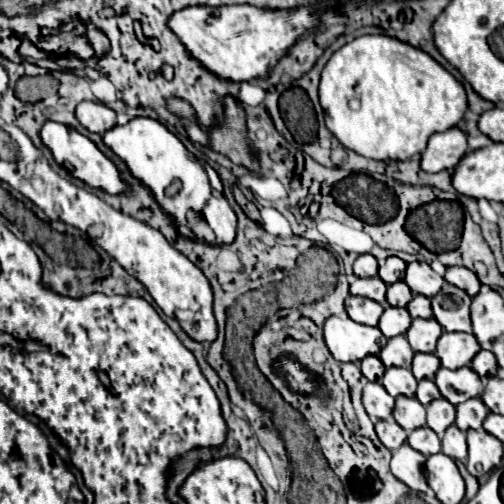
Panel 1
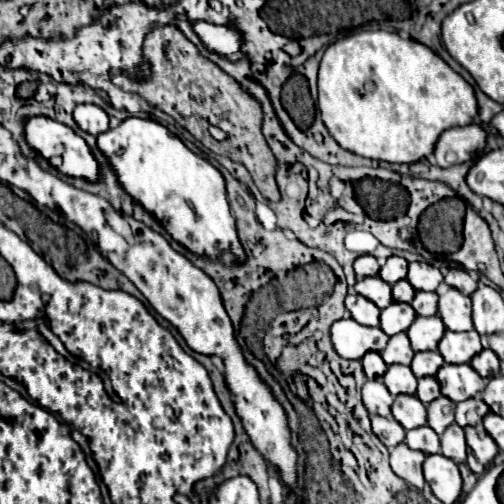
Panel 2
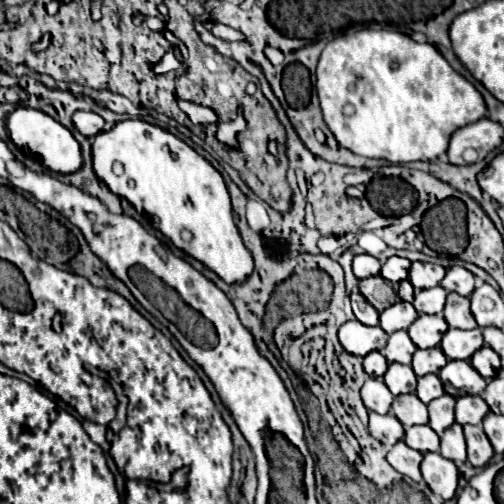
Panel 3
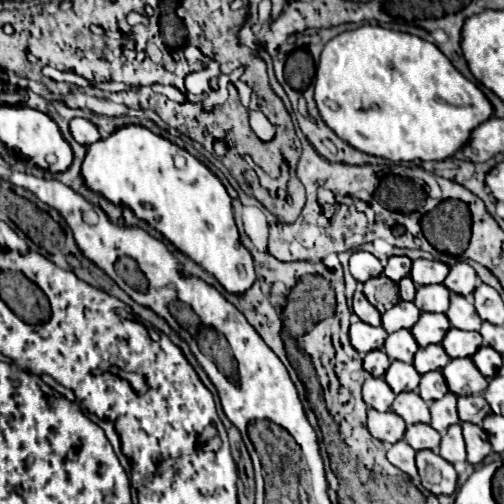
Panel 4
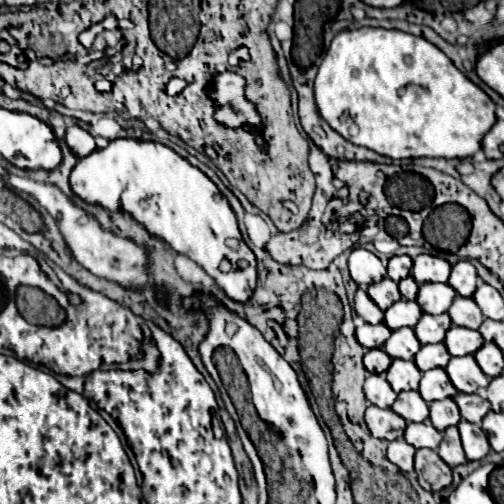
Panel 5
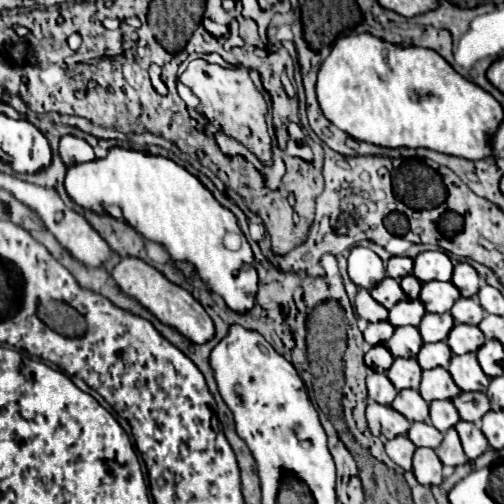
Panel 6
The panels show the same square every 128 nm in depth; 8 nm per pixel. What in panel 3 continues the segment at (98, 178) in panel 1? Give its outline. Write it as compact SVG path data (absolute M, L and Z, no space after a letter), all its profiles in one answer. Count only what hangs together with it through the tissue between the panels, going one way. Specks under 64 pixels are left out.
M16 108L8 118L8 130L10 130L10 138L14 140L16 146L38 154L42 164L46 168L50 168L52 172L74 174L82 168L84 160L82 160L78 140L72 136L72 132L66 126L56 122L52 116L48 116L40 110L34 110L34 108Z

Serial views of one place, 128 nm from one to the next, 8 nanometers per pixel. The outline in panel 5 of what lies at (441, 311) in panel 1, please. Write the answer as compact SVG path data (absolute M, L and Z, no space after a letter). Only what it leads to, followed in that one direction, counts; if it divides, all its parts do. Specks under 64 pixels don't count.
M464 296L454 298L448 314L456 326L464 326L470 330L478 330L484 320L478 304L472 298L464 298Z

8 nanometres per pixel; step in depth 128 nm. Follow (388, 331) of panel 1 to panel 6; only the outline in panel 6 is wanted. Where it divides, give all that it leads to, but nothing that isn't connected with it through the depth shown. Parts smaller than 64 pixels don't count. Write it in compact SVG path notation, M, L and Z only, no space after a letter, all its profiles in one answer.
M402 300L398 302L394 308L390 308L390 314L388 314L388 322L392 326L418 326L422 316L424 316L424 306L420 304L420 300Z

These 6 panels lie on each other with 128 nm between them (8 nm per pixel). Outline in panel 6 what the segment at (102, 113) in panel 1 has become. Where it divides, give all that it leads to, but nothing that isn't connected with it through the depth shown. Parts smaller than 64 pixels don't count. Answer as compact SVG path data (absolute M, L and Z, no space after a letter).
M66 134L60 140L60 158L66 166L72 166L72 164L80 164L80 162L90 162L96 156L94 156L94 148L84 138Z

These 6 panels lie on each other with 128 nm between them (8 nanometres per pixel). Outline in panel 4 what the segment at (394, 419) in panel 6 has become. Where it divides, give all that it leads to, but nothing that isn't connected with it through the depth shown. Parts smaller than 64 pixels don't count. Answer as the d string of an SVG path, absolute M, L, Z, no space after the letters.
M368 408L368 430L370 430L370 434L374 438L378 438L380 442L390 446L390 444L404 438L406 424L392 410L388 410L388 412L372 412L372 408Z

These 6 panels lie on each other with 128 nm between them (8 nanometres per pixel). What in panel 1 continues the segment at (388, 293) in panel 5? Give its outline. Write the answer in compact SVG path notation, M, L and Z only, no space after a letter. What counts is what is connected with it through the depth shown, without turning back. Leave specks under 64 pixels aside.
M372 276L372 278L356 278L350 284L350 294L352 296L364 296L364 298L376 300L382 306L386 306L386 284L378 276Z

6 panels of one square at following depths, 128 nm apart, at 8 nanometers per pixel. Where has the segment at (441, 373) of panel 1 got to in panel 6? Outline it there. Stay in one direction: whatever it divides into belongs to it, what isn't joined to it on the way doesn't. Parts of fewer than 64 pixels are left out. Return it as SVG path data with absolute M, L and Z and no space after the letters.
M468 352L468 356L452 356L448 372L462 392L486 392L490 384L490 378L482 372L474 352Z

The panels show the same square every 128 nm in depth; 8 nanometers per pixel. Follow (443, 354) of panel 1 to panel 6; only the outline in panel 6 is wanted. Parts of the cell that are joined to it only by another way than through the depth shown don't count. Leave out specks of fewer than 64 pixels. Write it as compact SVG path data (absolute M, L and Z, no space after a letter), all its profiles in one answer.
M456 324L446 342L452 354L468 354L468 352L476 352L486 342L486 338L478 326Z

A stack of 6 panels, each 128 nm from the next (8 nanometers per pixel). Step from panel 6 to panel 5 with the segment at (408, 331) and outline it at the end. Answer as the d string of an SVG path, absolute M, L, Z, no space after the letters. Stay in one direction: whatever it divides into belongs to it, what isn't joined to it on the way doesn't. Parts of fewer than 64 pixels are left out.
M412 328L394 330L384 344L384 352L390 358L400 358L400 360L412 360L418 350L420 350L420 342Z

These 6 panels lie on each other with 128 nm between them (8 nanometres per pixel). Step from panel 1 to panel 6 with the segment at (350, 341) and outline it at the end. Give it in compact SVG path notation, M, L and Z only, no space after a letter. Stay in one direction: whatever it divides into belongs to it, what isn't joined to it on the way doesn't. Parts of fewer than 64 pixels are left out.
M384 320L384 322L376 322L376 324L366 324L362 334L370 346L376 346L376 344L386 344L390 340L390 336L394 334L394 328L392 328L392 324L388 324L388 320Z

